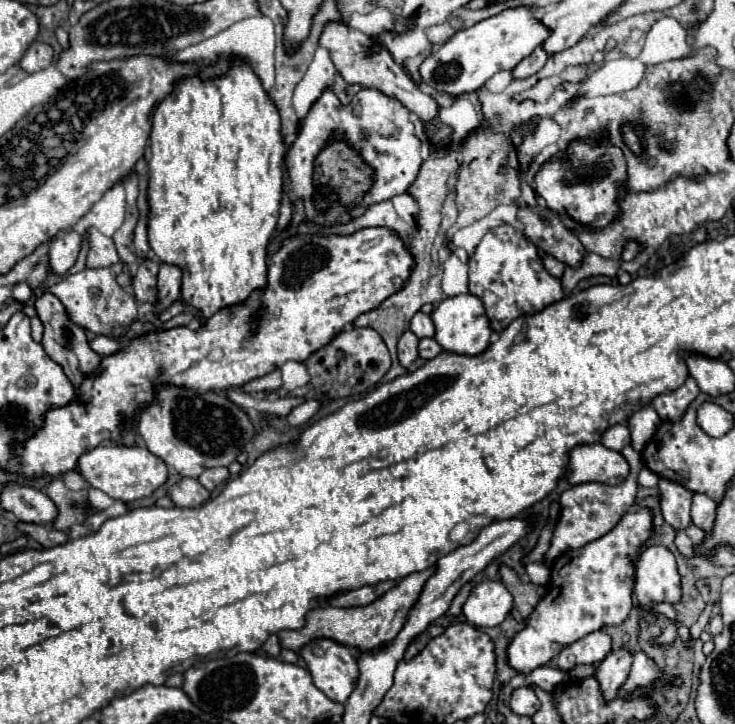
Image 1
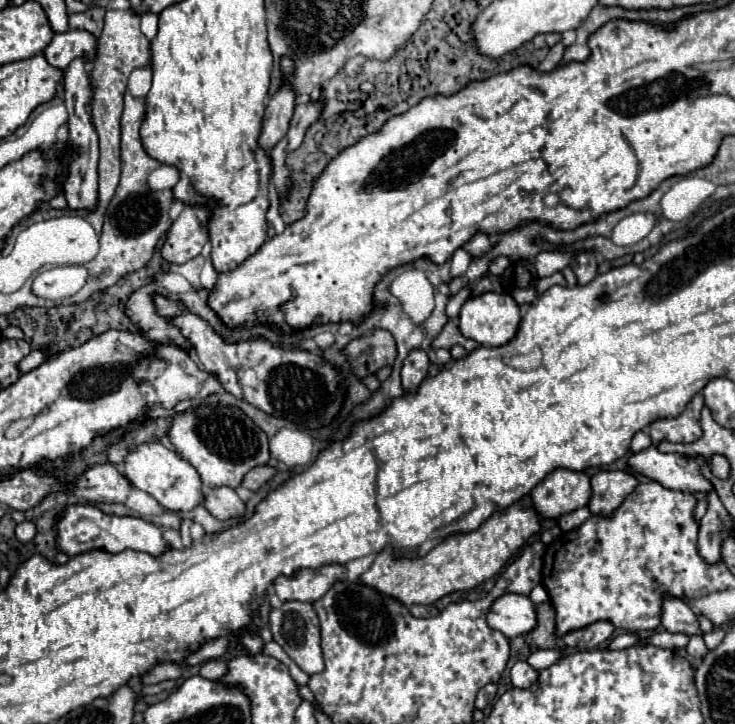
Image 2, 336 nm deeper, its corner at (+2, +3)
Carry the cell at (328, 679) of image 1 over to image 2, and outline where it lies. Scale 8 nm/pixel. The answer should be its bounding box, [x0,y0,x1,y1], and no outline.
[269,602,325,674]

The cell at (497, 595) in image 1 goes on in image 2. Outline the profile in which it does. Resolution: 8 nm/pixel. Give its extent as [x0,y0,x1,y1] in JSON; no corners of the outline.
[487,594,537,638]

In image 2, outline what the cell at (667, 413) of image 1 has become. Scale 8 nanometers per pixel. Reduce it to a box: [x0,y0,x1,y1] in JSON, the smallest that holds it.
[651,394,703,446]

